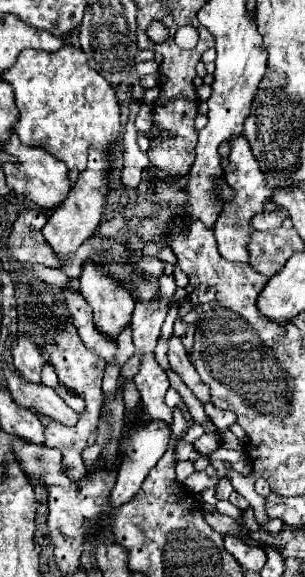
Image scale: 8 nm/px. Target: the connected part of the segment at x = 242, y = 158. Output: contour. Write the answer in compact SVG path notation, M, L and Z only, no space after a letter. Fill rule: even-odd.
M243 134L235 136L235 140L229 140L231 144L231 154L229 154L229 164L225 168L225 180L229 186L235 190L235 198L231 204L223 206L223 212L219 214L219 220L215 222L215 238L219 246L219 254L225 260L233 262L249 262L249 252L247 252L247 238L251 232L249 220L263 212L263 202L271 198L271 190L265 188L263 172L259 170L259 164L255 162L255 156L251 154L251 148L247 144L247 138Z

